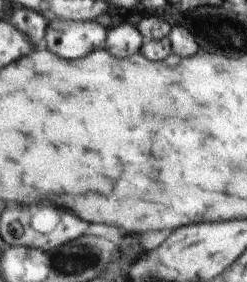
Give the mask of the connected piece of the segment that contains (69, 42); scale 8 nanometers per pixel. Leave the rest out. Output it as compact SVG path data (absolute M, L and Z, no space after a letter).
M54 19L48 22L41 47L47 45L59 57L77 59L105 47L107 30L92 20Z

